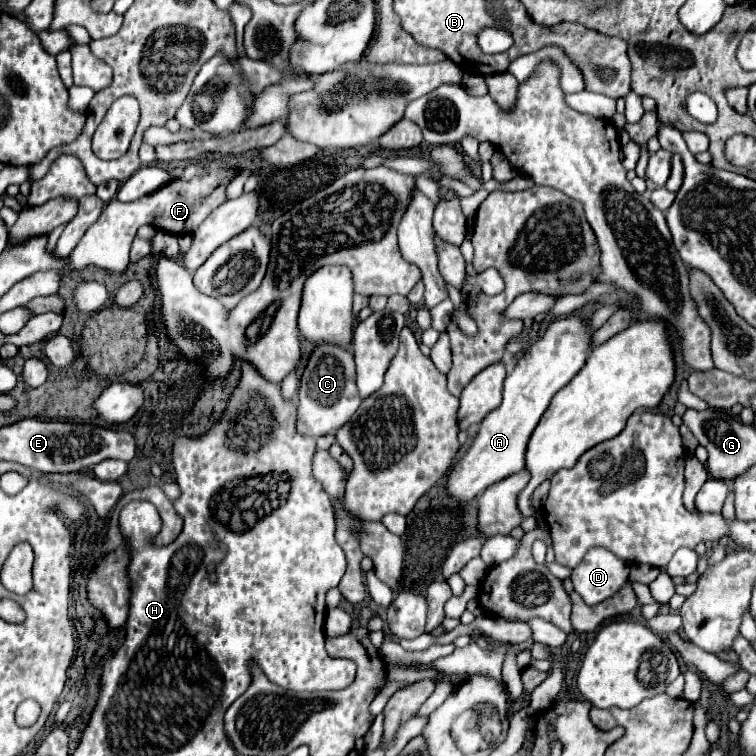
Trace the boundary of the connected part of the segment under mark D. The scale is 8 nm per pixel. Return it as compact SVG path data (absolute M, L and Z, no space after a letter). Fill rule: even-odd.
M592 548L584 562L572 570L574 590L588 606L596 606L612 598L628 580L630 564L612 556L604 548Z

